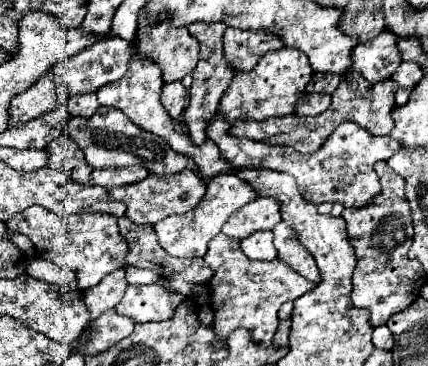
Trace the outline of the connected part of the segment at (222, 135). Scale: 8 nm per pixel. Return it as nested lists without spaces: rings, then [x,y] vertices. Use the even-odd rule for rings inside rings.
[[[216,114],[214,120],[206,126],[206,136],[212,138],[226,162],[234,168],[250,168],[262,166],[278,172],[292,174],[298,180],[298,190],[310,204],[322,202],[340,202],[346,208],[362,208],[372,204],[374,196],[380,194],[378,174],[374,172],[374,164],[378,160],[388,160],[394,156],[402,144],[390,136],[372,136],[368,130],[354,122],[342,122],[324,143],[322,148],[314,154],[298,154],[290,146],[272,146],[266,142],[254,142],[250,138],[232,136],[228,134],[230,124],[224,120],[222,114]],[[340,156],[340,158],[336,158]]]

